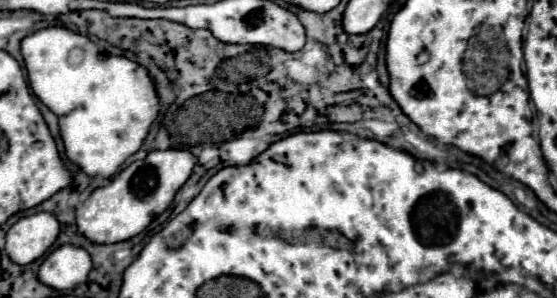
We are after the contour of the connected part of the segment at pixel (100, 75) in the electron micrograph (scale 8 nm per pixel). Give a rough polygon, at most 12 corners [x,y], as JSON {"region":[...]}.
{"region":[[62,26],[22,40],[66,156],[110,178],[160,104],[148,72]]}

